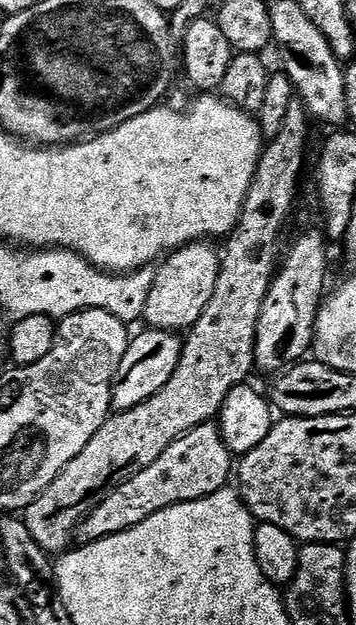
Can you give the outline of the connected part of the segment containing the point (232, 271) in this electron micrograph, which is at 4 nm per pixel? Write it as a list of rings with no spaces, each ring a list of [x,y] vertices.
[[[293,101],[278,137],[267,140],[240,220],[236,222],[232,234],[227,236],[228,248],[223,248],[222,251],[214,297],[210,297],[210,305],[202,309],[202,317],[198,317],[196,324],[187,332],[180,348],[180,360],[178,369],[174,369],[174,377],[170,377],[170,381],[166,381],[166,385],[162,385],[162,389],[158,389],[158,393],[154,393],[154,397],[150,397],[142,405],[109,414],[102,429],[98,429],[98,433],[90,437],[86,449],[82,449],[82,453],[78,453],[78,457],[74,457],[74,461],[70,461],[70,465],[66,465],[66,469],[62,469],[62,473],[58,473],[58,477],[50,481],[47,489],[31,505],[24,508],[22,518],[26,529],[30,529],[34,541],[38,541],[44,551],[63,553],[69,550],[84,518],[111,491],[118,489],[118,485],[122,485],[130,477],[142,473],[142,469],[154,465],[154,461],[158,461],[158,457],[162,457],[162,453],[166,453],[166,449],[170,449],[174,441],[178,441],[198,425],[213,422],[219,416],[222,401],[226,401],[226,393],[230,393],[230,389],[234,389],[239,383],[249,382],[248,374],[253,374],[256,366],[254,345],[258,333],[258,317],[262,313],[262,301],[266,301],[268,286],[272,284],[278,256],[282,251],[280,230],[296,203],[296,190],[300,187],[300,174],[304,171],[304,158],[308,155],[308,123],[310,124],[310,116],[303,102]]]

